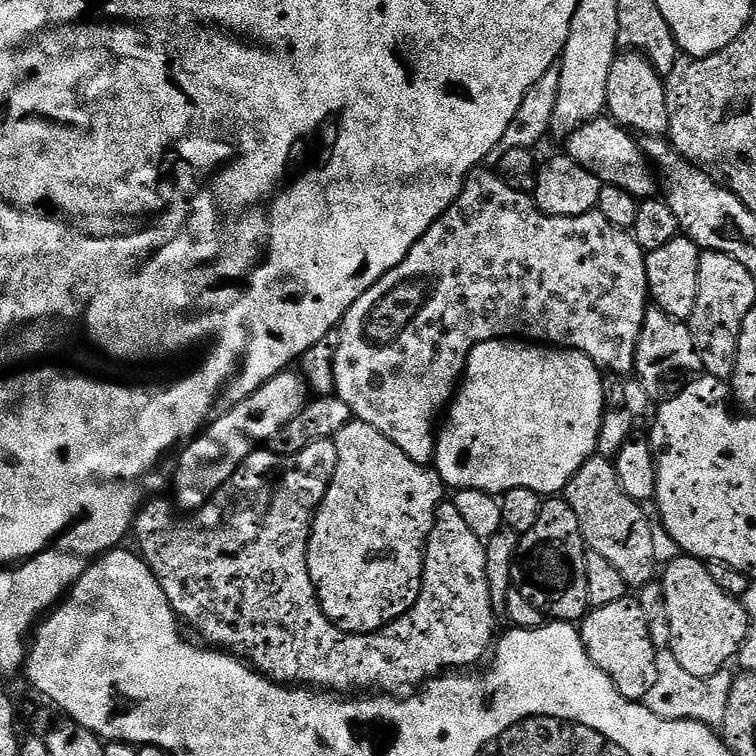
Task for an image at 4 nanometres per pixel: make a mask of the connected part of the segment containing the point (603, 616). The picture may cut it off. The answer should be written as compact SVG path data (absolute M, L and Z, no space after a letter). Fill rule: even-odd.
M631 595L623 596L610 606L592 608L578 624L584 650L614 682L614 686L628 700L643 701L650 686L658 678L656 654L658 649L651 640L650 627L647 626L642 606Z

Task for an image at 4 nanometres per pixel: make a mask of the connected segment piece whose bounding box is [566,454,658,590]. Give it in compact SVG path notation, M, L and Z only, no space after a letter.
M591 456L570 478L566 489L569 506L578 514L584 543L591 551L602 554L626 578L629 589L639 590L654 580L658 565L654 558L653 535L644 505L638 503L622 488L616 473L616 465L609 457Z

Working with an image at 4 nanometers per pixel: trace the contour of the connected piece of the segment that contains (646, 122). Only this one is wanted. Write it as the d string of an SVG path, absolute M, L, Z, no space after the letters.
M631 50L621 51L617 55L614 66L610 66L610 78L606 82L607 115L615 120L620 127L628 129L629 133L637 134L636 132L640 132L641 137L664 136L668 132L668 111L666 110L664 81L665 77L658 74L658 70L649 62L644 53Z

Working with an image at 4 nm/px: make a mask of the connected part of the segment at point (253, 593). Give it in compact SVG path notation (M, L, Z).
M335 439L314 442L310 446L306 446L306 450L302 450L293 456L275 456L273 452L257 450L244 459L242 466L238 466L235 474L204 503L203 508L199 509L191 518L184 518L188 520L179 520L176 517L178 515L177 509L169 501L168 505L164 500L149 499L141 507L139 514L136 515L134 537L136 536L137 546L135 545L135 547L138 549L138 555L143 560L144 565L154 574L158 586L162 586L168 604L175 610L177 617L187 627L189 624L205 640L201 640L205 645L216 650L223 650L247 662L261 676L267 676L269 680L275 683L285 686L307 686L312 690L327 690L333 694L360 694L363 693L360 692L363 688L372 688L368 690L392 690L392 687L404 688L407 684L420 686L425 682L431 682L451 673L453 670L467 669L464 668L467 664L476 664L484 655L487 657L493 647L494 637L497 635L496 620L498 620L498 614L492 608L490 586L486 579L485 541L480 540L478 534L474 534L474 530L470 530L470 526L466 526L466 522L462 519L462 514L458 514L458 506L454 502L445 502L436 511L436 525L432 528L432 533L424 549L422 590L418 594L418 602L405 616L398 618L389 628L383 628L381 632L352 635L335 628L326 618L326 614L322 614L322 606L316 597L313 582L310 581L308 538L312 529L311 520L317 509L320 508L322 498L334 478L334 470L337 466L338 450L336 449Z

